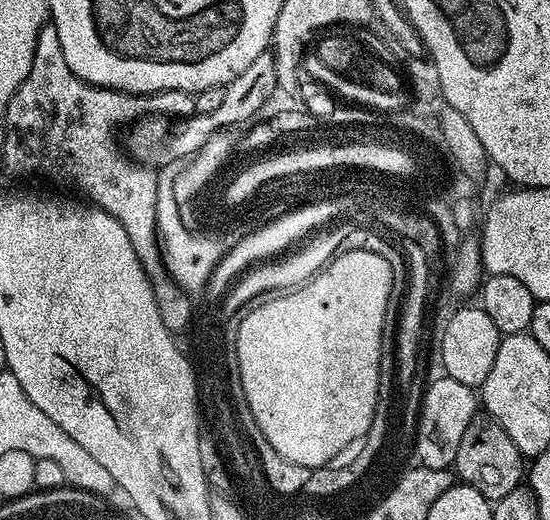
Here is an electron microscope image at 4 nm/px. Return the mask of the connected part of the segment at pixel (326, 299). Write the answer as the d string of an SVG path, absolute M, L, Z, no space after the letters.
M367 249L346 252L345 255L338 255L333 258L319 274L314 275L307 282L281 293L279 296L269 297L259 304L253 305L239 319L236 332L237 362L241 372L241 384L245 398L248 401L253 420L261 430L262 436L274 446L275 452L280 453L286 460L313 468L326 466L333 460L339 459L341 457L339 454L351 442L359 443L367 434L379 396L380 345L382 344L383 317L386 313L387 300L390 297L391 280L390 264L386 264L386 260L382 260L382 256L378 256Z

